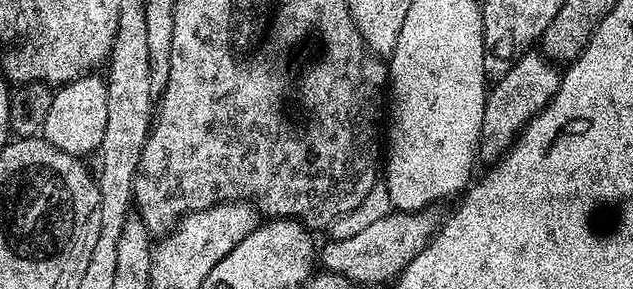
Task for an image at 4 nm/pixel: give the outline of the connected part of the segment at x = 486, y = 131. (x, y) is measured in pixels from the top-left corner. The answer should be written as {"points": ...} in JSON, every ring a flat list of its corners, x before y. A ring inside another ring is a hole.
{"points":[[531,49,521,55,504,73,504,77,497,80,489,88,484,105,484,125,478,138,478,159,493,165,503,159,510,151,510,146,518,140,533,119,556,97,558,87,562,84,563,72,545,55]]}

